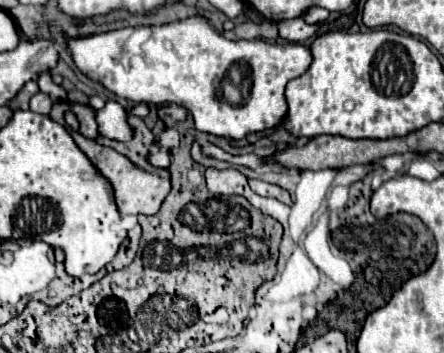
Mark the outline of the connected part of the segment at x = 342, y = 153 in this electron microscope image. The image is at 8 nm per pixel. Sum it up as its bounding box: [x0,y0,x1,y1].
[274,136,410,170]

